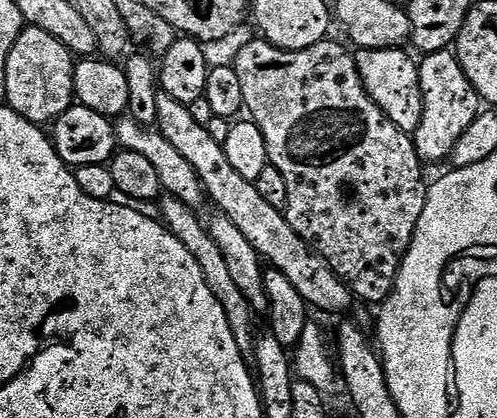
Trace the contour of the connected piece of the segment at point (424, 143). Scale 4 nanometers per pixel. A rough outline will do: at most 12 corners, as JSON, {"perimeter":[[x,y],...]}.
{"perimeter":[[454,51],[418,61],[424,162],[446,161],[481,101]]}

